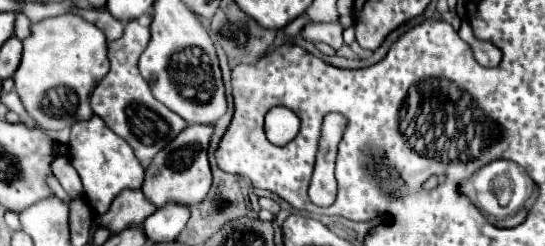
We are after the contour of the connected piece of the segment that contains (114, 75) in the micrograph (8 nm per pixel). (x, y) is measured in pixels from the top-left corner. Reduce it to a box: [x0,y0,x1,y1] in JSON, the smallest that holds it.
[92,21,186,167]

